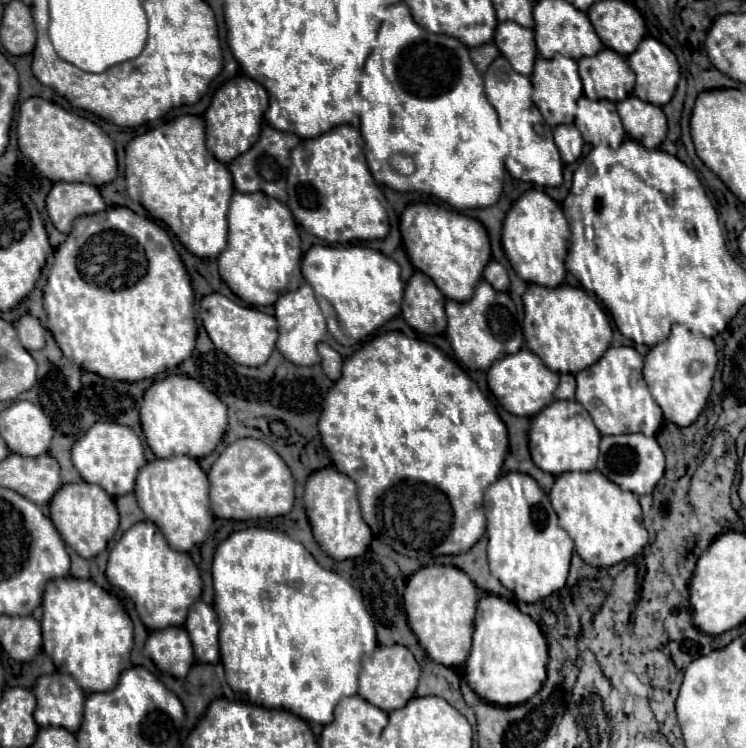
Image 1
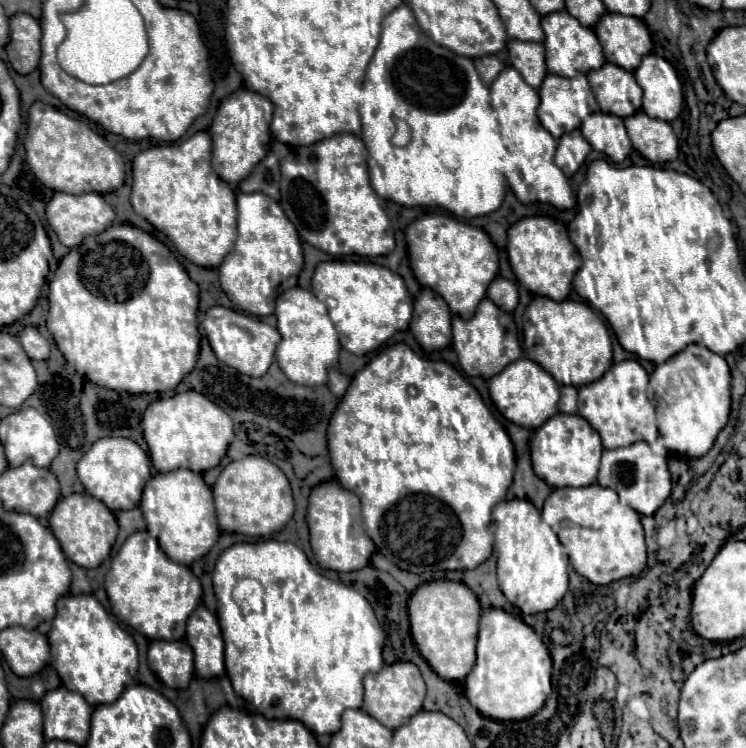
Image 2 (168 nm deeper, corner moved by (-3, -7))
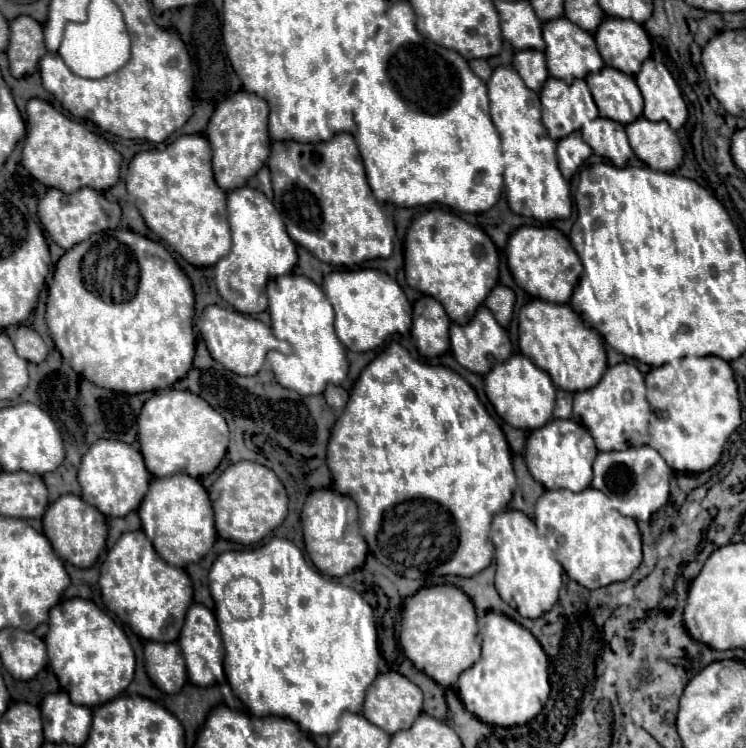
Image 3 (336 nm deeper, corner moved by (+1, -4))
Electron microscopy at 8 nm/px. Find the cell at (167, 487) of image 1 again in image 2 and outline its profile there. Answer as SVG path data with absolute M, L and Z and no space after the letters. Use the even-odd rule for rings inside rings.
M190 469L156 473L145 485L142 495L139 507L146 522L146 530L156 537L172 561L180 565L192 565L192 561L206 555L216 543L220 529L216 521L212 491L200 473Z

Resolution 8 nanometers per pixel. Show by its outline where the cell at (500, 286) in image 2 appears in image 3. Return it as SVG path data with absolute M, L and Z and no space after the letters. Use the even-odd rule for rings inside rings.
M498 284L496 290L492 290L492 294L488 294L488 302L484 302L484 304L494 314L494 318L500 322L500 326L508 328L512 310L514 310L514 292L510 288Z

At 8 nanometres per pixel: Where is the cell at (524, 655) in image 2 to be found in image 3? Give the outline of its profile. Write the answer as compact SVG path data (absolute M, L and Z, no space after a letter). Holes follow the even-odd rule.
M488 612L478 620L482 636L482 658L460 674L458 694L462 704L478 720L492 726L520 726L542 710L542 698L550 696L548 656L538 640L518 622L498 612Z

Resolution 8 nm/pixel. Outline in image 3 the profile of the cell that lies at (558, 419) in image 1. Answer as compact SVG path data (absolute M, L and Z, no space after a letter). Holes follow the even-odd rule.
M552 420L548 426L540 430L532 430L526 444L526 466L536 482L540 482L546 490L572 490L580 492L590 486L592 482L592 462L598 450L592 442L592 436L584 426L576 424L574 420Z

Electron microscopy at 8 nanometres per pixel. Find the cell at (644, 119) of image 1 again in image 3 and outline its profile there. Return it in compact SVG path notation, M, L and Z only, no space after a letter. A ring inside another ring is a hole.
M644 116L626 126L630 146L642 162L656 172L676 172L684 150L676 132L666 122L648 122Z

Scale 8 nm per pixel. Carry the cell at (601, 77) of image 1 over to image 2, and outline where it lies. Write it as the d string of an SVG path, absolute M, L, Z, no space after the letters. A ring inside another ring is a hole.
M604 63L600 69L588 73L588 83L604 113L628 117L640 111L640 85L636 85L630 71Z

